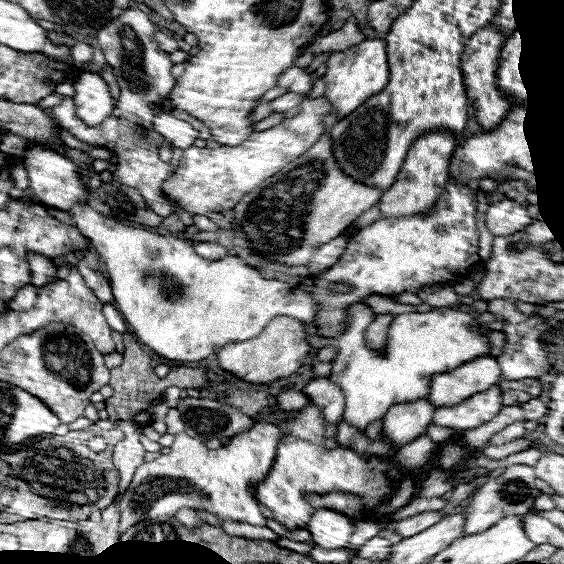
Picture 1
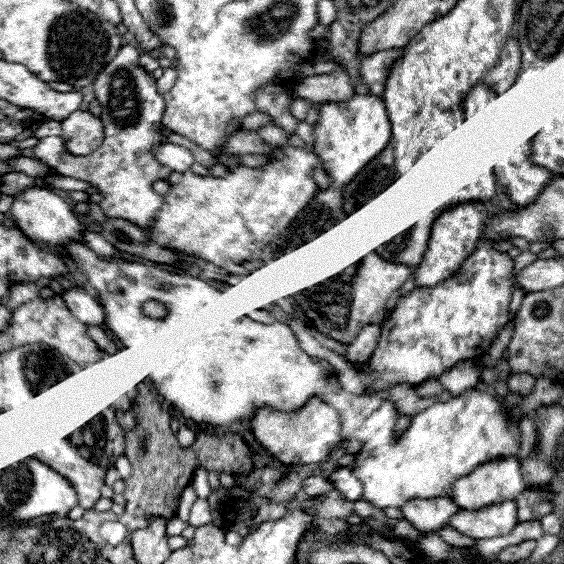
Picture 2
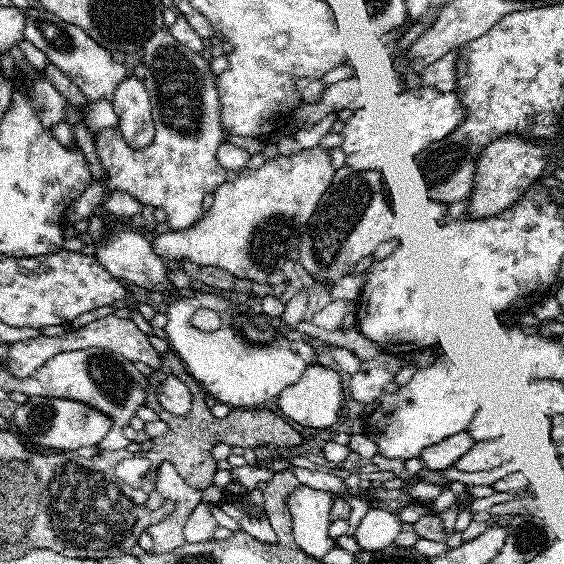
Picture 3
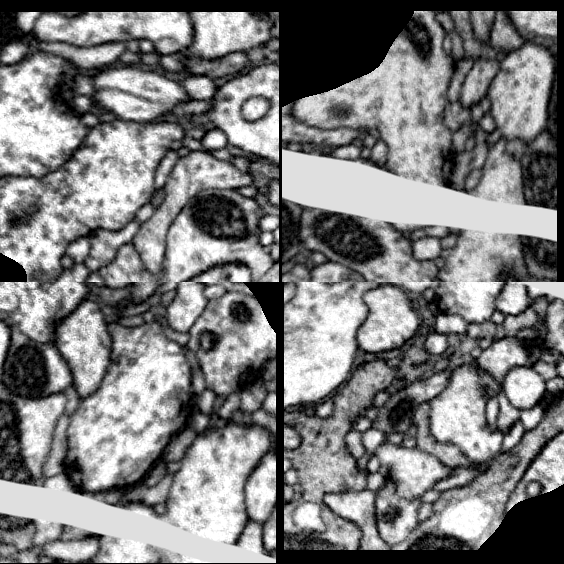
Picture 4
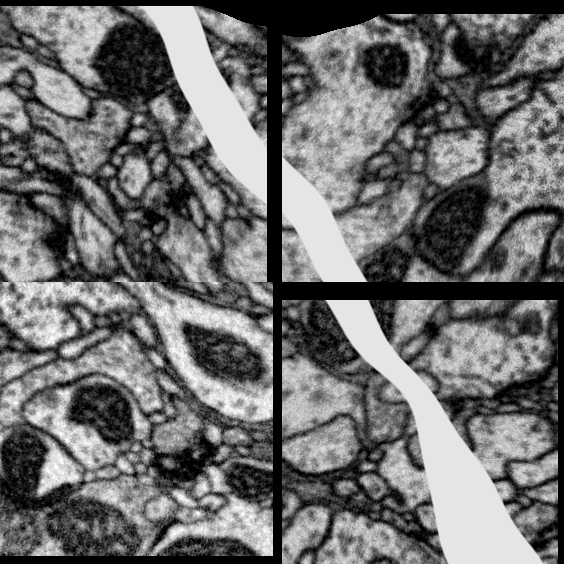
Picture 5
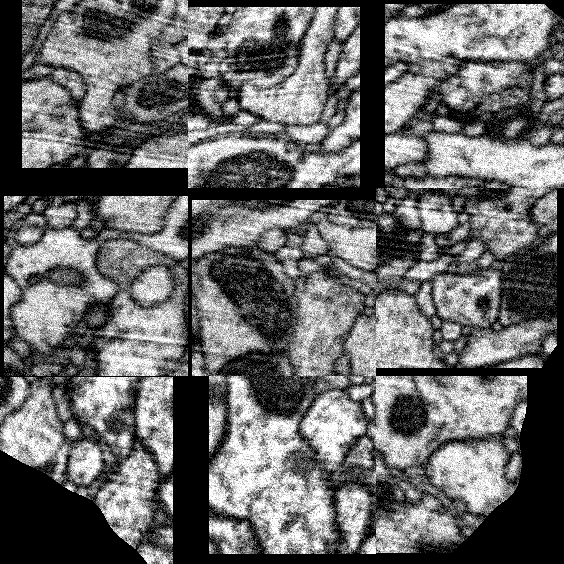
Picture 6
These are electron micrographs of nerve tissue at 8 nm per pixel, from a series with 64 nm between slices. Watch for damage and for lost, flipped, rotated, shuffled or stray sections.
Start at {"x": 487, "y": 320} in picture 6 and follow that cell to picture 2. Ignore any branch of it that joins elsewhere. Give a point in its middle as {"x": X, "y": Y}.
{"x": 132, "y": 113}

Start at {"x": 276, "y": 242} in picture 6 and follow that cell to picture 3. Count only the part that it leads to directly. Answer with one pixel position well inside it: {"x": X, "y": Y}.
{"x": 271, "y": 305}

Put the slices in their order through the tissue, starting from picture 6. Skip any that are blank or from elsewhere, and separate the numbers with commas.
6, 5, 1, 2, 4, 3

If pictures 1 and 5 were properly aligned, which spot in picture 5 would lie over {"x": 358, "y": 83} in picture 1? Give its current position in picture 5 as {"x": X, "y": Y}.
{"x": 455, "y": 165}

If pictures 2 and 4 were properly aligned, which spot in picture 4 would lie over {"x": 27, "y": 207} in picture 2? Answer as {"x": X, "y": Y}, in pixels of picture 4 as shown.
{"x": 105, "y": 95}

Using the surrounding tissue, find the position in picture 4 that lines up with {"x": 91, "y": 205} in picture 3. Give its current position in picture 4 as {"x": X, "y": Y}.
{"x": 75, "y": 76}

